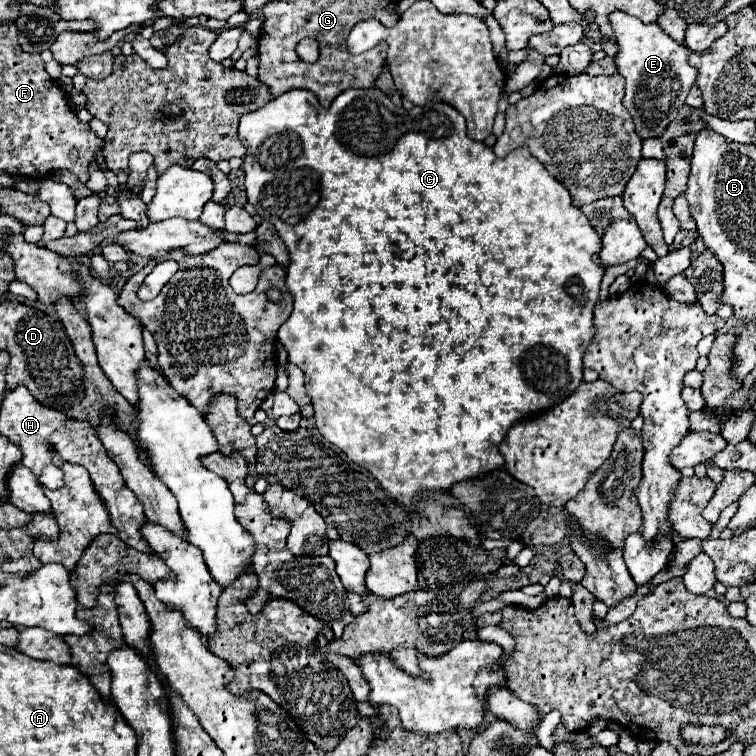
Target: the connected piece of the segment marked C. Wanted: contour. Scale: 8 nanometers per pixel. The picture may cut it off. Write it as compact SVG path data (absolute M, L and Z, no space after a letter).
M369 88L369 90L345 90L343 94L339 94L333 104L325 110L321 108L319 100L315 96L311 96L311 92L305 90L291 90L285 92L283 96L267 102L263 108L255 110L255 112L247 112L241 116L239 122L239 140L243 142L243 146L247 148L247 156L243 160L243 170L245 170L245 188L247 188L247 200L249 204L255 206L257 214L263 220L269 220L281 240L287 244L291 262L287 266L287 288L295 298L295 306L293 312L289 316L289 320L279 328L279 342L285 346L287 354L289 354L289 362L299 366L305 374L305 388L313 400L313 408L315 408L315 426L317 430L323 434L325 440L329 440L331 444L335 444L339 450L345 452L345 456L355 462L357 466L365 468L373 476L373 479L388 494L393 495L391 499L400 503L415 504L423 492L449 492L453 484L463 482L463 480L473 480L475 476L485 476L487 472L493 472L495 468L503 466L503 456L499 454L499 444L503 442L503 438L507 436L507 430L517 424L523 422L527 418L539 416L541 412L553 408L555 404L561 404L561 400L565 400L567 396L571 396L579 384L583 382L583 364L581 358L587 350L587 346L591 344L593 336L595 336L595 322L593 322L593 308L599 300L599 286L601 286L601 278L605 272L605 266L593 262L593 256L601 252L601 236L595 232L595 228L587 222L585 214L581 212L581 208L571 204L571 196L567 192L567 188L563 188L563 184L559 184L545 168L543 164L531 156L527 146L521 146L517 150L513 150L511 154L507 154L505 158L497 158L493 154L493 150L483 144L483 142L475 142L465 134L465 118L455 112L453 106L447 106L443 102L431 102L427 106L415 106L411 110L405 108L397 108L393 106L393 102L389 100L389 96L385 96L379 88Z

